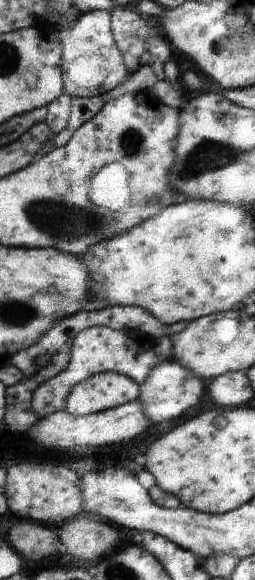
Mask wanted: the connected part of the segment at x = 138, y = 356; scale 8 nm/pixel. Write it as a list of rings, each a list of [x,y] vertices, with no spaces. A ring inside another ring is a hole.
[[[93,326],[81,330],[74,335],[67,368],[35,389],[31,400],[31,411],[41,419],[54,412],[65,411],[67,397],[70,396],[74,386],[93,377],[94,374],[116,372],[127,375],[141,387],[155,366],[167,362],[159,361],[159,354],[155,354],[152,340],[153,338],[145,332],[131,328],[115,330],[109,326]]]

